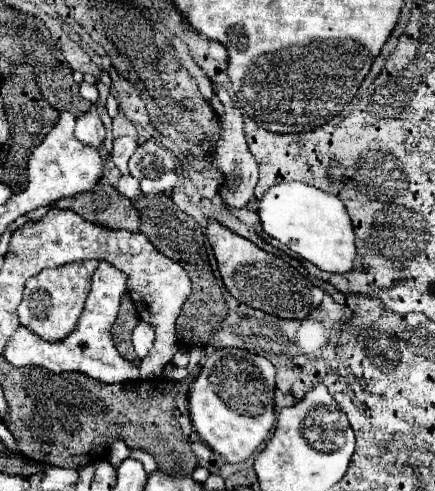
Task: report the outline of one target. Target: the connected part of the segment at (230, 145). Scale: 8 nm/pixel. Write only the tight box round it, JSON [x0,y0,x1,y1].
[214,86,258,208]

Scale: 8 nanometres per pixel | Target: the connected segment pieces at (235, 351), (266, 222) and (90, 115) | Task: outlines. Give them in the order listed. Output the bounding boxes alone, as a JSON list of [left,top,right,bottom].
[[188,348,274,462],[258,182,356,272],[76,112,106,150]]

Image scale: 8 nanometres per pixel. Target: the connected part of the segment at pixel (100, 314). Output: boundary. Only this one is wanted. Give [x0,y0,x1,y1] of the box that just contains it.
[4,262,140,384]

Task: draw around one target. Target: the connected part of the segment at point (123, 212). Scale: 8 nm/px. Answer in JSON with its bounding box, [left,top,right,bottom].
[56,184,140,232]

